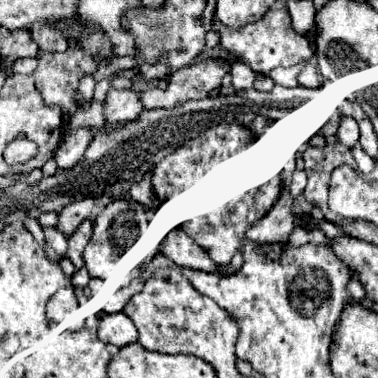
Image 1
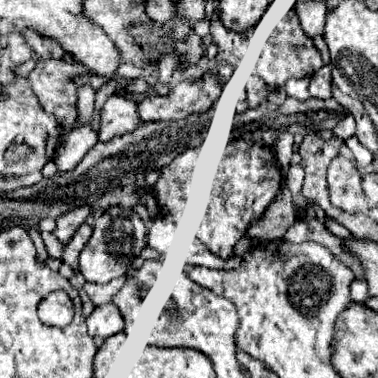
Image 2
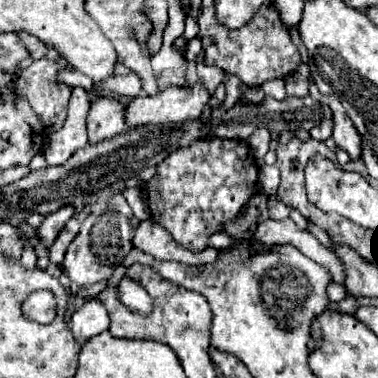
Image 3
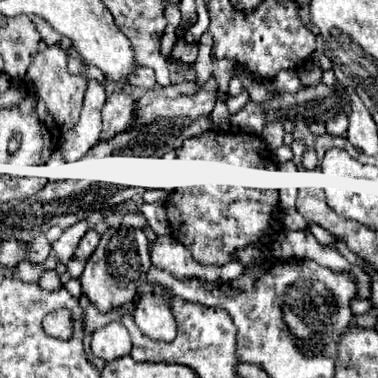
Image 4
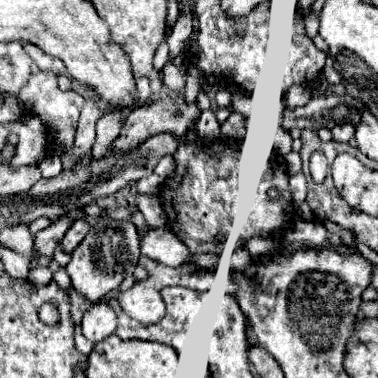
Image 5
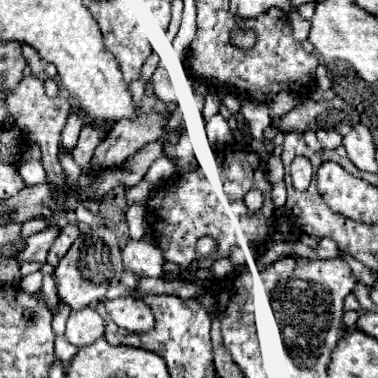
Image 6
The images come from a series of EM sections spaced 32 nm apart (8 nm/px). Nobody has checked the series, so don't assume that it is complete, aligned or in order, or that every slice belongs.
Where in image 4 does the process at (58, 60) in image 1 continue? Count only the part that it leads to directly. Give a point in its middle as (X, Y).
(50, 75)

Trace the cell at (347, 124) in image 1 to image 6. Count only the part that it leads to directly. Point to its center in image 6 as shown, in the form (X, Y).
(328, 139)

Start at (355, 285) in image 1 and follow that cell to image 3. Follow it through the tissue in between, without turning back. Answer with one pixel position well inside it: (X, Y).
(336, 292)

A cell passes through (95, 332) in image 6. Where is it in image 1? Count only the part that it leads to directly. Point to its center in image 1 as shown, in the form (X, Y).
(118, 330)

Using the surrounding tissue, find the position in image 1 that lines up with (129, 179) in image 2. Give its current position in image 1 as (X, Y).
(130, 174)

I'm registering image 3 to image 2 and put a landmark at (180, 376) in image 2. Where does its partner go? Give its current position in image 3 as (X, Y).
(148, 369)

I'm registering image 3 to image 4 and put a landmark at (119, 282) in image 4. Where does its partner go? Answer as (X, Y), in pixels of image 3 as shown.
(99, 266)

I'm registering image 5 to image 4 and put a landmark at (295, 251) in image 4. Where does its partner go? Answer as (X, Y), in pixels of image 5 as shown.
(305, 239)

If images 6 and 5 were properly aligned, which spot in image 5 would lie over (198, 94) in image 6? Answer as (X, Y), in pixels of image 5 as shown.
(191, 90)

